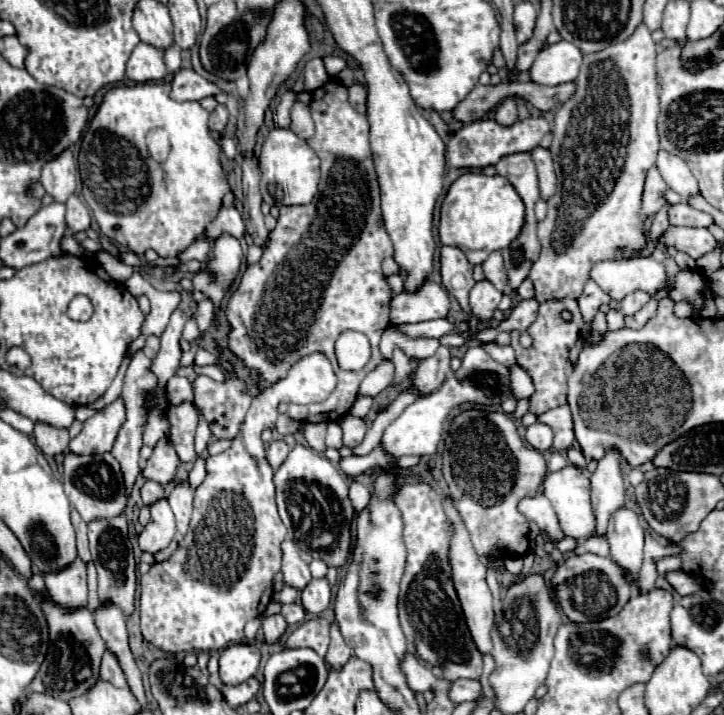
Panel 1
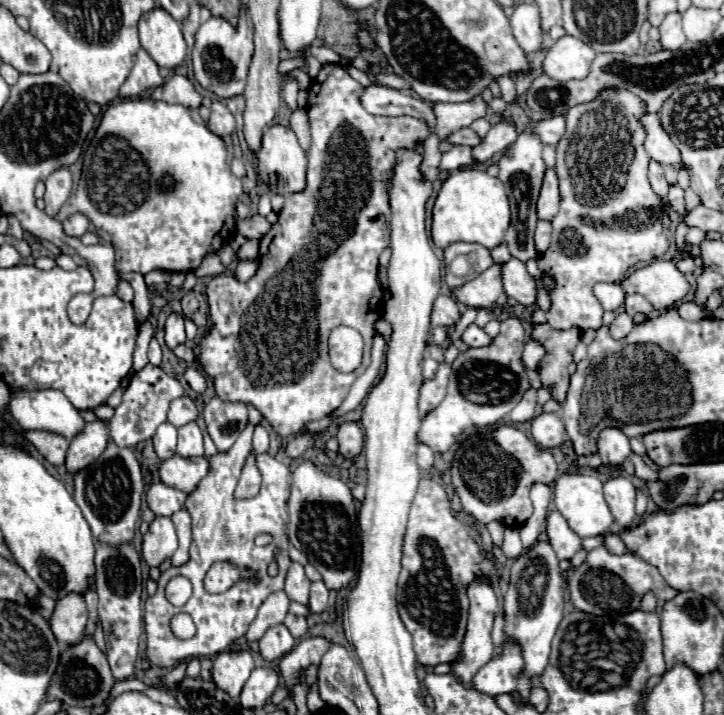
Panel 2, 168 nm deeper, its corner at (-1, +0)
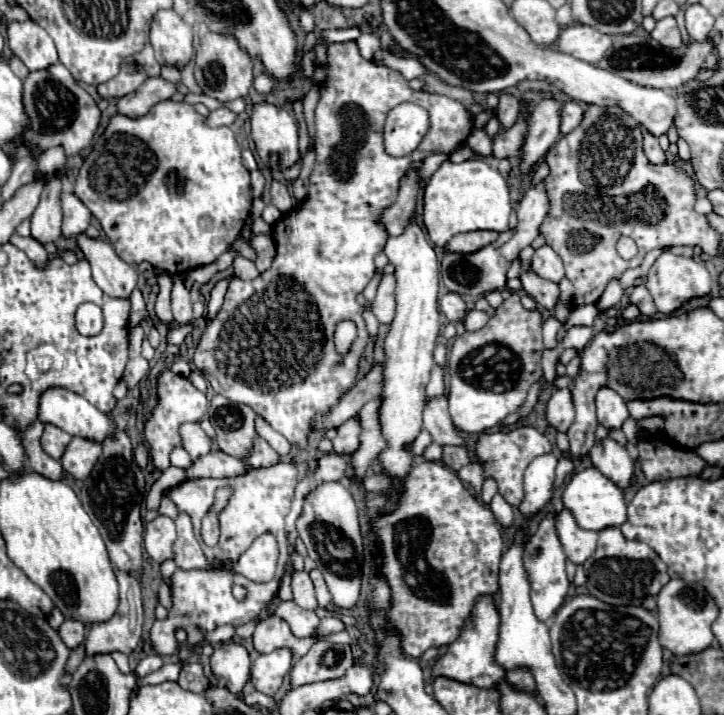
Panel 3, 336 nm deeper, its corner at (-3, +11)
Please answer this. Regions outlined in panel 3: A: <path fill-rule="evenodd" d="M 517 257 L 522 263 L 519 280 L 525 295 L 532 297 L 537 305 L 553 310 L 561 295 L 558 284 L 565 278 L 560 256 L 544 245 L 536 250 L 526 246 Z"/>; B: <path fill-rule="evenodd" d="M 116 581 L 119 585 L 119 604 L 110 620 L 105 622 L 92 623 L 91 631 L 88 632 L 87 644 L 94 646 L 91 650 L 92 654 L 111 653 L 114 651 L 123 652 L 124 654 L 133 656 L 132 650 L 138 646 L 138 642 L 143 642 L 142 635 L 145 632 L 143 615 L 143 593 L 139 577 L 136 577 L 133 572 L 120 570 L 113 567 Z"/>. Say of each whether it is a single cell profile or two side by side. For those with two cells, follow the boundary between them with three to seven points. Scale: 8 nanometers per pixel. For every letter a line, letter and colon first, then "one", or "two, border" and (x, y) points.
A: two, border (535, 250), (531, 257), (531, 267), (542, 277), (557, 284)
B: one

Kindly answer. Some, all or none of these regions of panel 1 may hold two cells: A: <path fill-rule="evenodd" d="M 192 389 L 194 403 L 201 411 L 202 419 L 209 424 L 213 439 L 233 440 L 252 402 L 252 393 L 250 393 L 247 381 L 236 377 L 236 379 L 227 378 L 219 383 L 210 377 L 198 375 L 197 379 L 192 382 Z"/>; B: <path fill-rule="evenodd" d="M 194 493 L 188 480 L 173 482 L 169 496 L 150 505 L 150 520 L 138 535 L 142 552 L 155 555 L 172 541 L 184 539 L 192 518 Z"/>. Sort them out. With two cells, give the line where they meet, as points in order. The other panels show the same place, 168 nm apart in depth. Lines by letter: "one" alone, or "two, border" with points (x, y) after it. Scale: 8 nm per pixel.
A: one
B: two, border (167, 498), (175, 520), (174, 540)

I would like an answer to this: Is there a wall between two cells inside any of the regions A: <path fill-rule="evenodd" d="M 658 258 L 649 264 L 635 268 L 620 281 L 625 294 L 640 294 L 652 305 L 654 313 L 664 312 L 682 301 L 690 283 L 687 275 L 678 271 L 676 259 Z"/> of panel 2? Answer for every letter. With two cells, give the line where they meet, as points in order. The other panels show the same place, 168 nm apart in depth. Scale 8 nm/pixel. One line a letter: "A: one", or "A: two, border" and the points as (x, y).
A: one

